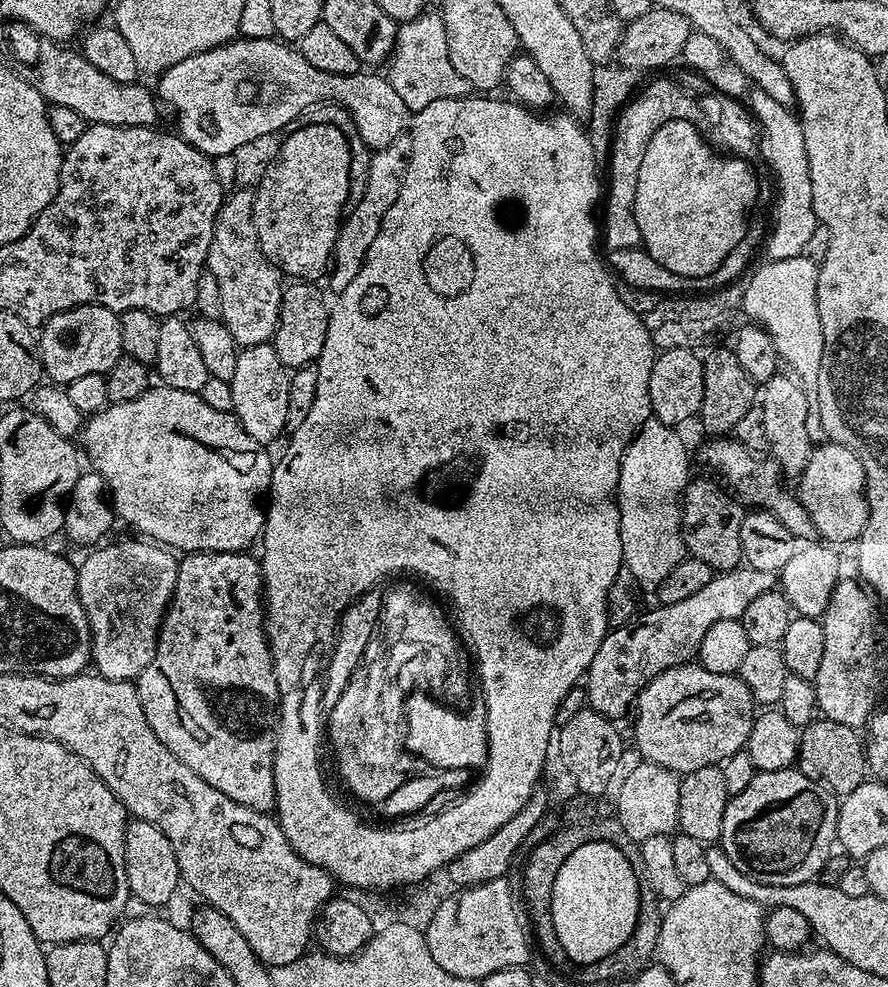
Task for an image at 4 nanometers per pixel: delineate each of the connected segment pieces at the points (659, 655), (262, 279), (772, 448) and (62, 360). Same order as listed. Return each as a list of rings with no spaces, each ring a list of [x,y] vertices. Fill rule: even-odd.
[[[747,566],[731,568],[729,572],[715,573],[712,580],[706,582],[702,590],[690,594],[690,598],[682,598],[682,602],[673,604],[660,604],[649,612],[641,611],[626,626],[612,628],[602,642],[602,646],[598,646],[598,654],[594,654],[594,662],[590,662],[586,673],[587,707],[593,708],[598,714],[607,716],[613,722],[619,721],[619,716],[624,716],[627,712],[629,715],[640,697],[641,690],[651,680],[658,678],[658,674],[666,670],[689,663],[699,653],[702,638],[706,638],[706,630],[710,630],[710,626],[716,625],[717,622],[739,620],[742,614],[746,614],[746,606],[750,606],[754,598],[773,591],[777,584],[778,576],[775,572],[763,572]]]
[[[246,188],[234,191],[221,204],[216,216],[206,268],[217,279],[218,294],[221,295],[221,323],[230,330],[239,347],[248,347],[269,343],[276,332],[284,278],[280,269],[266,258],[258,242],[253,218],[253,193]]]
[[[777,374],[762,386],[758,396],[758,406],[762,410],[762,422],[768,435],[768,452],[782,469],[785,477],[799,478],[806,462],[812,456],[814,441],[806,430],[806,414],[810,407],[809,393],[804,391],[804,385],[795,375]],[[785,472],[785,473],[784,473]]]
[[[83,304],[62,310],[44,321],[38,332],[44,375],[57,386],[67,386],[85,374],[107,374],[122,355],[120,317],[106,306]]]

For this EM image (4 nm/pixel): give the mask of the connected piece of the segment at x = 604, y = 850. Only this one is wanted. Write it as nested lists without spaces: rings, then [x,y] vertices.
[[[586,840],[582,846],[578,846],[578,850],[574,850],[574,854],[570,854],[570,858],[566,858],[566,862],[562,862],[562,870],[558,870],[558,878],[554,878],[554,894],[552,895],[552,917],[554,918],[554,930],[558,930],[558,942],[562,942],[562,950],[566,950],[569,961],[576,966],[593,964],[599,960],[609,959],[628,939],[632,936],[632,931],[636,928],[636,923],[640,920],[640,888],[642,892],[642,884],[638,879],[638,872],[635,867],[626,858],[626,854],[622,854],[620,845],[611,840]]]

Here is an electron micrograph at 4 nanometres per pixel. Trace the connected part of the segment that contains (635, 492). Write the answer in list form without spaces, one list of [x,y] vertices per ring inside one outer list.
[[[649,418],[622,454],[615,498],[620,508],[623,567],[641,589],[657,588],[686,555],[680,533],[680,505],[690,479],[688,448],[676,432],[673,425]]]

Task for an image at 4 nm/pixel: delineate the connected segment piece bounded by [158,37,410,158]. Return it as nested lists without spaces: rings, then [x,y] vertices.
[[[237,38],[216,48],[190,54],[190,58],[182,58],[182,62],[174,62],[174,66],[161,72],[158,77],[158,96],[163,103],[165,100],[172,107],[172,112],[176,115],[174,128],[178,135],[209,158],[228,156],[238,150],[238,146],[254,142],[254,138],[283,133],[289,125],[301,119],[299,116],[307,108],[314,107],[316,100],[333,100],[334,103],[341,104],[352,115],[352,124],[356,127],[361,142],[368,150],[375,150],[390,146],[394,138],[405,135],[410,128],[410,111],[405,102],[402,102],[401,95],[394,90],[387,75],[379,76],[376,72],[379,71],[361,70],[345,76],[330,74],[326,70],[310,66],[310,62],[302,58],[299,47],[282,39]]]

